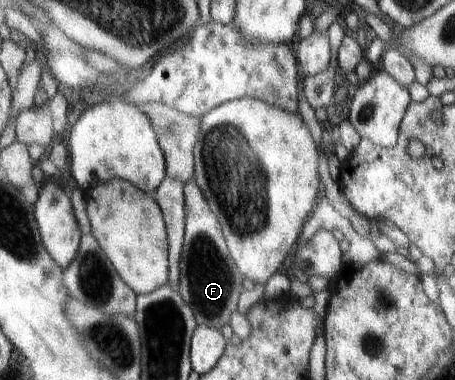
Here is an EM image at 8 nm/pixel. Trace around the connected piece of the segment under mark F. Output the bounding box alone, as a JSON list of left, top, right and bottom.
[179,181,245,330]

